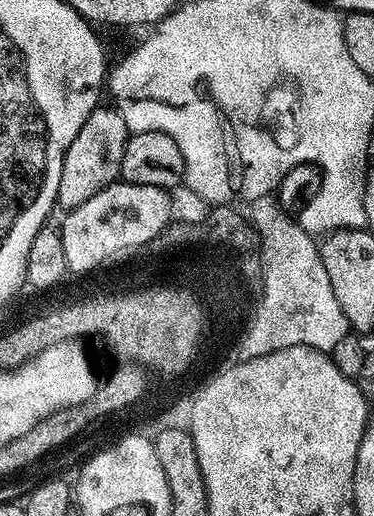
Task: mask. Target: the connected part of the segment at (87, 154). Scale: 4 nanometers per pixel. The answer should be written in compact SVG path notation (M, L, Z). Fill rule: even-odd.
M97 107L90 119L82 125L82 131L74 139L66 153L62 165L62 179L58 183L56 196L59 208L67 211L77 209L86 199L98 195L108 185L115 185L121 180L122 163L126 155L130 134L126 119L114 107Z

